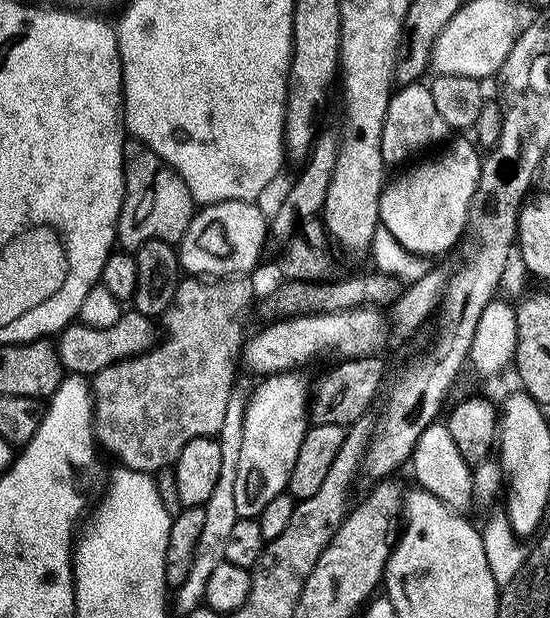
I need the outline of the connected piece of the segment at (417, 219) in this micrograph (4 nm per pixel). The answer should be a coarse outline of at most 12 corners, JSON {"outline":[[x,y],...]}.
{"outline":[[472,139],[406,167],[379,224],[417,256],[466,235],[482,161]]}

